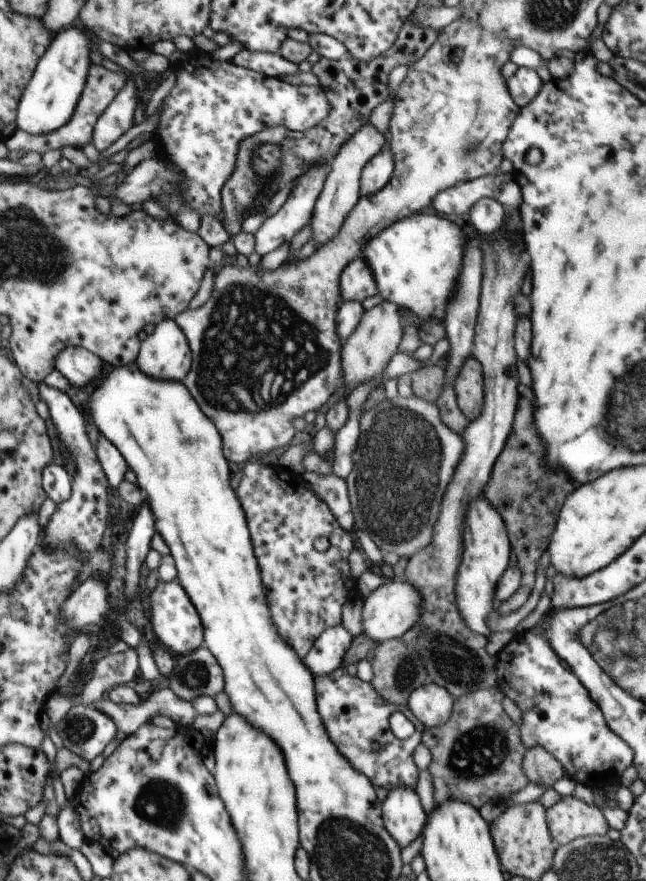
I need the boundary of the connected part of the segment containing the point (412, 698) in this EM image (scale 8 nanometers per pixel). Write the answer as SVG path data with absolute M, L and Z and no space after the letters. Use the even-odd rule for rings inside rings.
M432 680L426 681L407 697L407 705L425 728L444 724L453 709L453 696Z

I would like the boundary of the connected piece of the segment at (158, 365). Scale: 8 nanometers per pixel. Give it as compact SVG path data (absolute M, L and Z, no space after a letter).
M166 319L156 325L152 334L143 337L140 354L135 363L146 376L182 382L191 369L192 359L193 354L182 328L178 326L176 320Z

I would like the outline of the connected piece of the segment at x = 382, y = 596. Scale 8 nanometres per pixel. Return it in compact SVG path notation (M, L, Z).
M392 581L384 584L372 592L368 598L363 599L363 632L376 644L381 642L400 639L400 637L416 626L423 611L423 598L421 592L408 582Z

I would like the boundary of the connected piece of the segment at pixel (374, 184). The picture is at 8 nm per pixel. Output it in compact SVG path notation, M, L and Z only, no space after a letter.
M380 151L362 169L359 191L361 197L369 197L383 189L390 182L395 162L391 151Z

